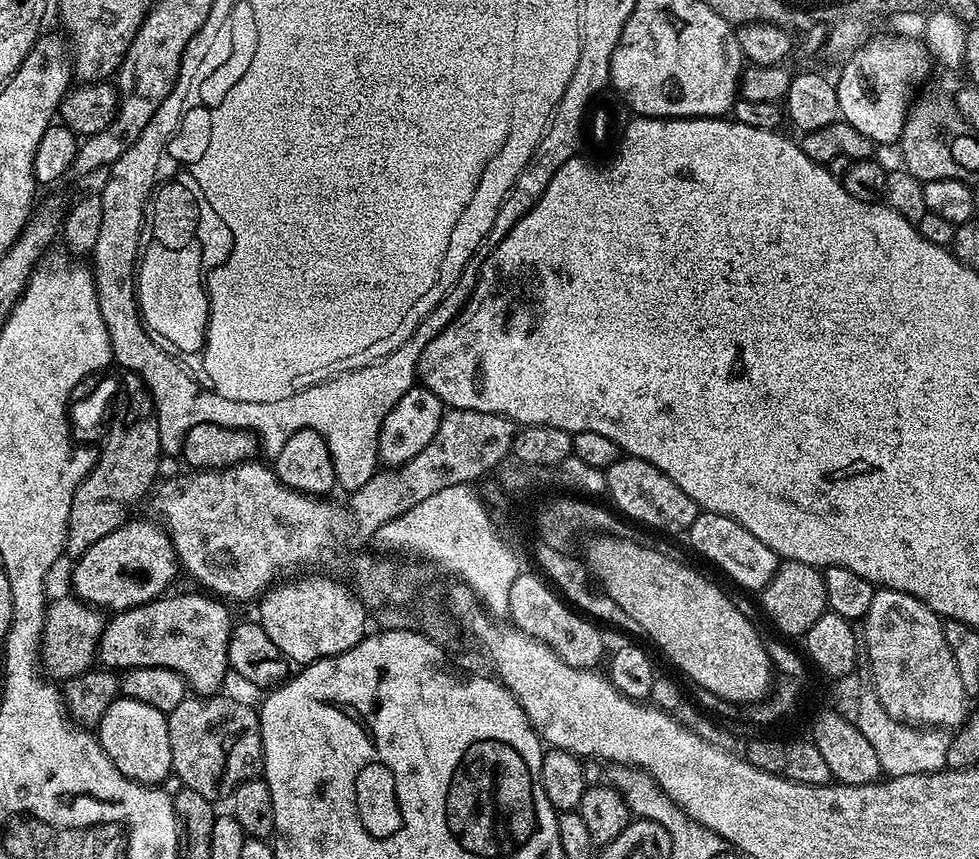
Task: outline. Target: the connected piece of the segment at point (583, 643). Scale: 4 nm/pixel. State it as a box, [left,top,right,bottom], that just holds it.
[508,574,606,669]

